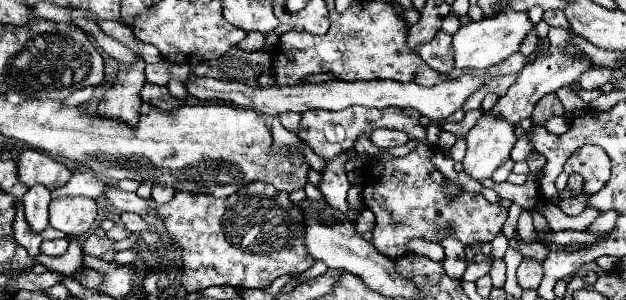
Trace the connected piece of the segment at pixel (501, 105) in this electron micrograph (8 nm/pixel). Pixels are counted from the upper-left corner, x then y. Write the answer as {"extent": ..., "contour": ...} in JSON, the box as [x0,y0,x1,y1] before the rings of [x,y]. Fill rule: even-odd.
{"extent":[490,27,592,124],"contour":[[[550,27],[548,32],[548,38],[552,48],[550,48],[550,54],[544,56],[544,58],[536,58],[532,64],[524,66],[524,70],[518,74],[518,80],[514,86],[510,86],[508,94],[502,96],[498,100],[498,104],[490,110],[490,114],[496,114],[496,116],[502,116],[504,120],[510,120],[512,124],[518,124],[522,118],[530,118],[532,116],[532,110],[534,110],[534,104],[550,94],[550,92],[556,92],[558,88],[566,86],[566,84],[572,84],[592,62],[582,56],[582,58],[576,58],[580,52],[570,44],[572,40],[572,30],[562,29],[556,27]],[[576,54],[576,56],[574,56]]]}

